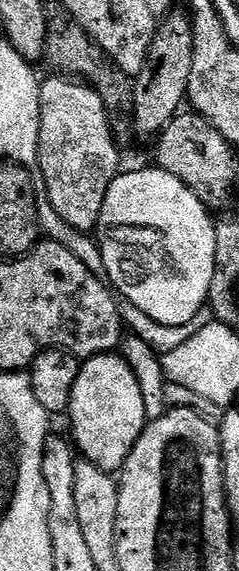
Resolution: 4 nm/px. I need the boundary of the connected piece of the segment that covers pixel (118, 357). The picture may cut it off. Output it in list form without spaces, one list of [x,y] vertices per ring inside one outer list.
[[[123,354],[94,355],[81,362],[66,415],[72,418],[70,439],[75,450],[98,465],[98,469],[109,473],[119,472],[138,437],[144,432],[147,420],[138,378]]]

